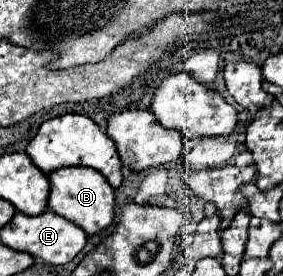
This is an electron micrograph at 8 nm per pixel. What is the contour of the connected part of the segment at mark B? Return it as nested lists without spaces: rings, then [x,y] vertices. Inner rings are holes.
[[[83,166],[59,170],[53,176],[49,176],[51,182],[51,194],[49,194],[49,210],[55,214],[71,220],[73,224],[79,224],[87,236],[103,232],[107,226],[113,224],[115,218],[115,192],[109,186],[109,182],[103,178],[103,174],[95,170],[87,170]]]

